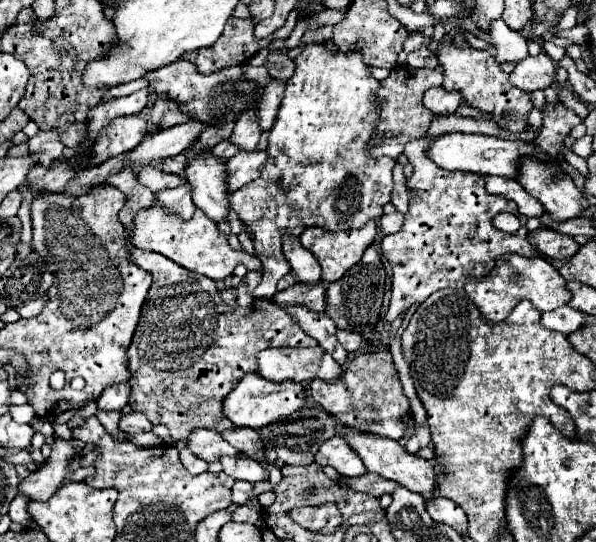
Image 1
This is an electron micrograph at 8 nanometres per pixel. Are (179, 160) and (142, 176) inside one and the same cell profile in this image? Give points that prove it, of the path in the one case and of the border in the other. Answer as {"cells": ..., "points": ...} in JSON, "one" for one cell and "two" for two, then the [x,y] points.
{"cells":"two","points":[[158,165],[165,173],[183,175]]}

